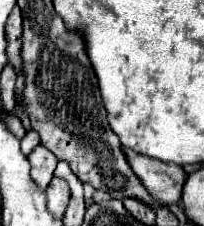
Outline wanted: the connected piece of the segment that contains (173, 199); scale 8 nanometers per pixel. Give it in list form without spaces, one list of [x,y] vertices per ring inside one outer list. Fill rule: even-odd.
[[[130,148],[126,150],[126,158],[130,158],[130,168],[142,184],[146,186],[148,194],[162,202],[164,206],[168,204],[178,204],[182,196],[182,186],[186,182],[186,172],[178,164],[154,160],[150,156],[142,156]]]

